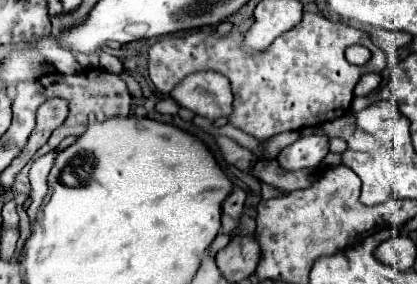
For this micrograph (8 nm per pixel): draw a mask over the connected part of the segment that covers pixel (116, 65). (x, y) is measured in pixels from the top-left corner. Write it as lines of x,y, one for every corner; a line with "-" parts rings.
110,53
100,55
100,69
106,69
110,73
122,73
122,61

